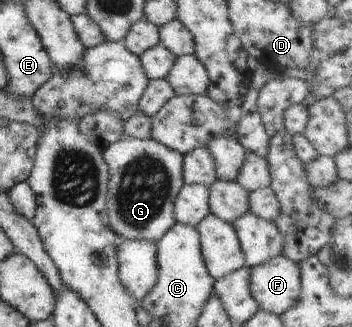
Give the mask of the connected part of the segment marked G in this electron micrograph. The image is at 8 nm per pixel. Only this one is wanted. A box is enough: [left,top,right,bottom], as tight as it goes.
[102,136,183,243]

